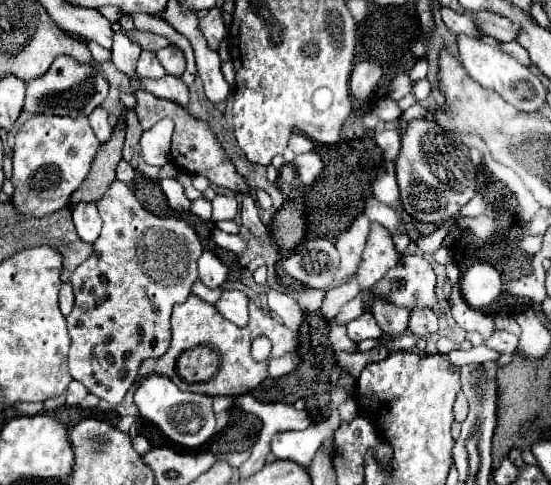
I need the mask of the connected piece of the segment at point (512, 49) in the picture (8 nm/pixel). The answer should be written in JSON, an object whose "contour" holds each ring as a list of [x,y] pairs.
{"contour":[[[507,42],[503,48],[505,48],[505,52],[507,52],[509,56],[513,56],[517,62],[521,62],[521,64],[525,64],[525,66],[531,66],[531,64],[533,64],[531,58],[529,58],[529,54],[527,54],[527,50],[525,50],[519,42]]]}

